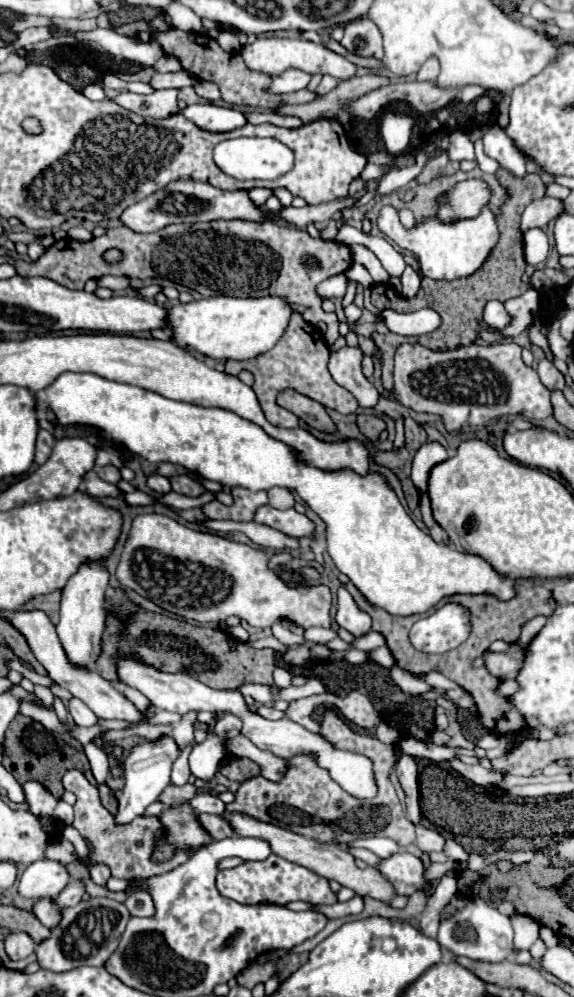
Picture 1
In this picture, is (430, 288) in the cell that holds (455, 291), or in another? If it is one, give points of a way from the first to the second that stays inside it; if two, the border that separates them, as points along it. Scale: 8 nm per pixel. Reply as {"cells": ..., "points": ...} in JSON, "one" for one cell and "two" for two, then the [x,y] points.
{"cells":"one","points":[[442,298]]}

